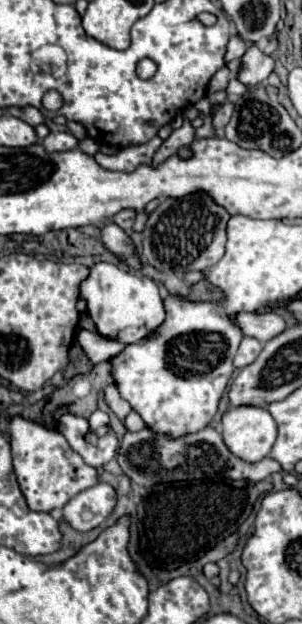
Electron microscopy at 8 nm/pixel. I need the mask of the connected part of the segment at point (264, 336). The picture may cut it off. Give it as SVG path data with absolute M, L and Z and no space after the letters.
M239 313L235 323L247 337L259 339L261 343L285 331L285 319L275 313Z

